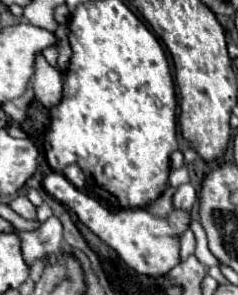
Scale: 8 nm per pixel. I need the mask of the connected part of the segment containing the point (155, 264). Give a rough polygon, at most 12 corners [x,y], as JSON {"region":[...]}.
{"region":[[62,173],[48,195],[70,207],[128,267],[158,277],[180,263],[190,217],[108,209]]}

